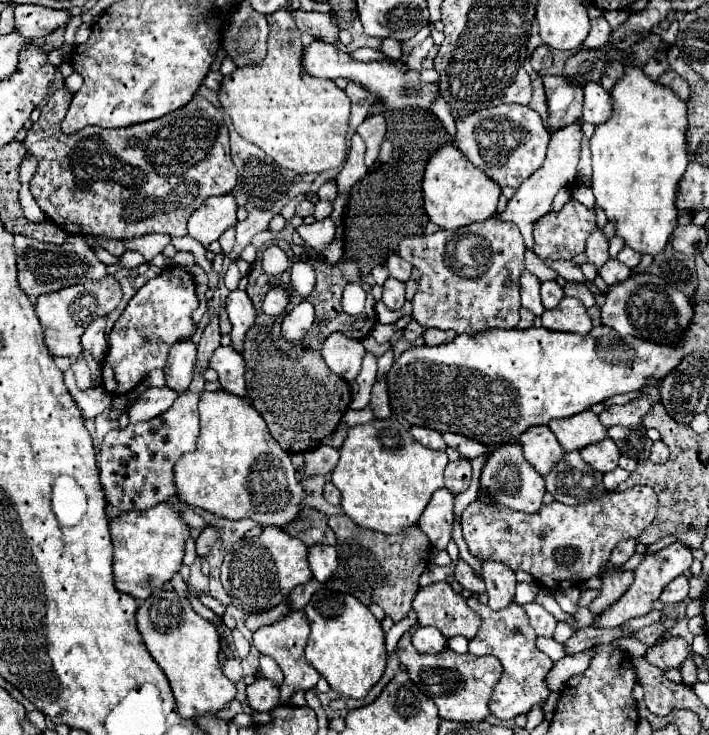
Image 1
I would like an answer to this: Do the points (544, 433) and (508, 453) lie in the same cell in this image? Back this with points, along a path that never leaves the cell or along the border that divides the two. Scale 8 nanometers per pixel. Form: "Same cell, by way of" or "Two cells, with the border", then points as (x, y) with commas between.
Two cells, with the border (518, 439), (518, 441), (521, 443), (525, 458), (531, 463), (531, 466), (533, 466), (533, 468), (537, 472), (539, 472), (541, 476), (544, 477)

